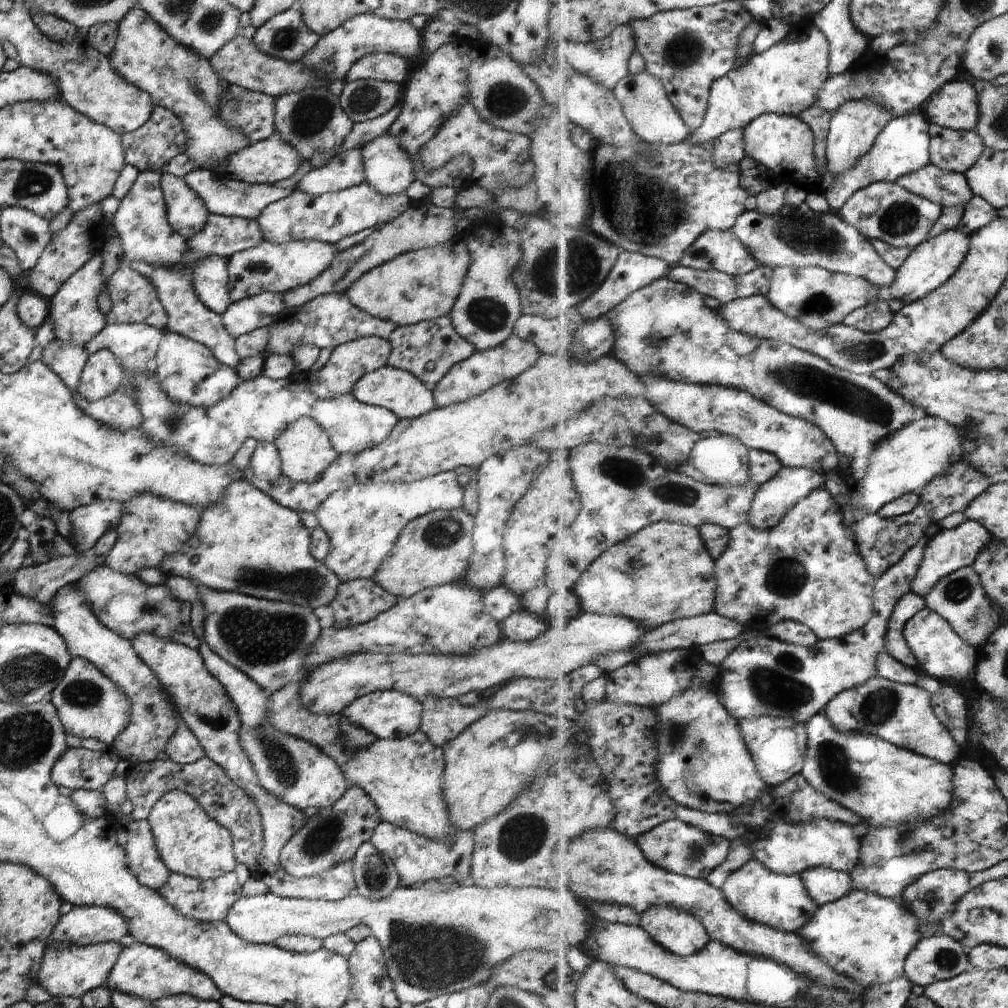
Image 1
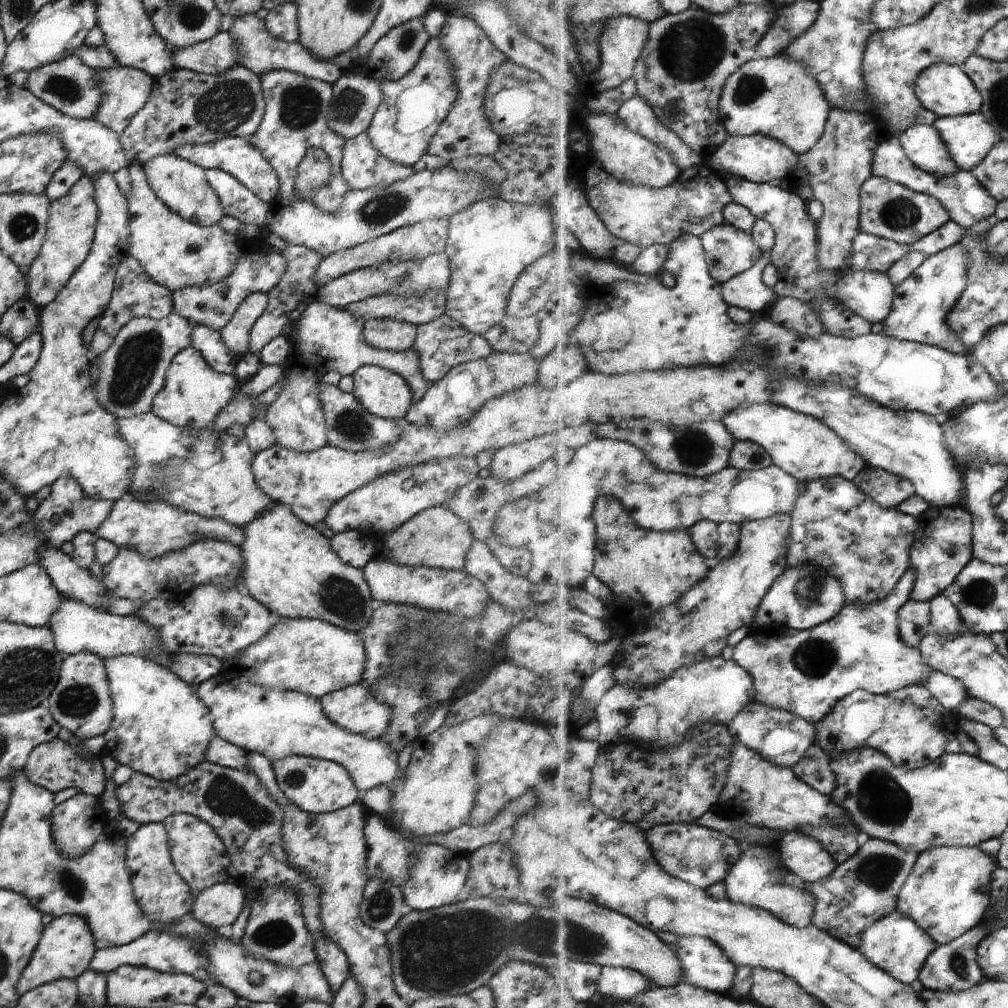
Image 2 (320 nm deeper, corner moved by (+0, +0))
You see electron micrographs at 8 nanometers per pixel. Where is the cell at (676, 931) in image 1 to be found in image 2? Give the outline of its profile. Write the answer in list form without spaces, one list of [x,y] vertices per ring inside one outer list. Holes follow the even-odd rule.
[[[687,935],[679,937],[673,948],[684,968],[683,982],[720,995],[732,992],[738,967],[720,945]]]

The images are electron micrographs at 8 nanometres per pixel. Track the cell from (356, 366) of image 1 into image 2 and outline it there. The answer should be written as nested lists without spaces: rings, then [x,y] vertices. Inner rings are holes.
[[[379,319],[366,320],[362,326],[363,340],[376,349],[399,352],[414,343],[416,327],[405,321]]]

